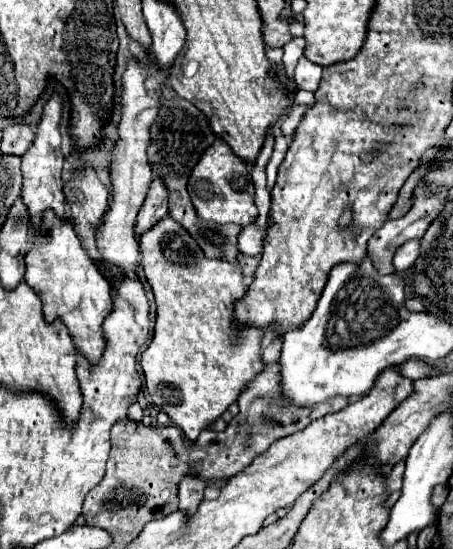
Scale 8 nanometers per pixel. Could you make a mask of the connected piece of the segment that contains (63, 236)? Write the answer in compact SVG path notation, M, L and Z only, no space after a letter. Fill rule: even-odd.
M46 210L42 214L40 232L34 236L32 248L24 262L24 280L32 288L38 288L38 292L42 292L42 300L46 300L46 320L54 320L54 316L58 316L68 326L76 348L90 362L98 362L104 352L102 322L112 308L110 284L98 264L88 256L88 250L82 246L82 240L74 232L72 220L60 218L54 210Z

